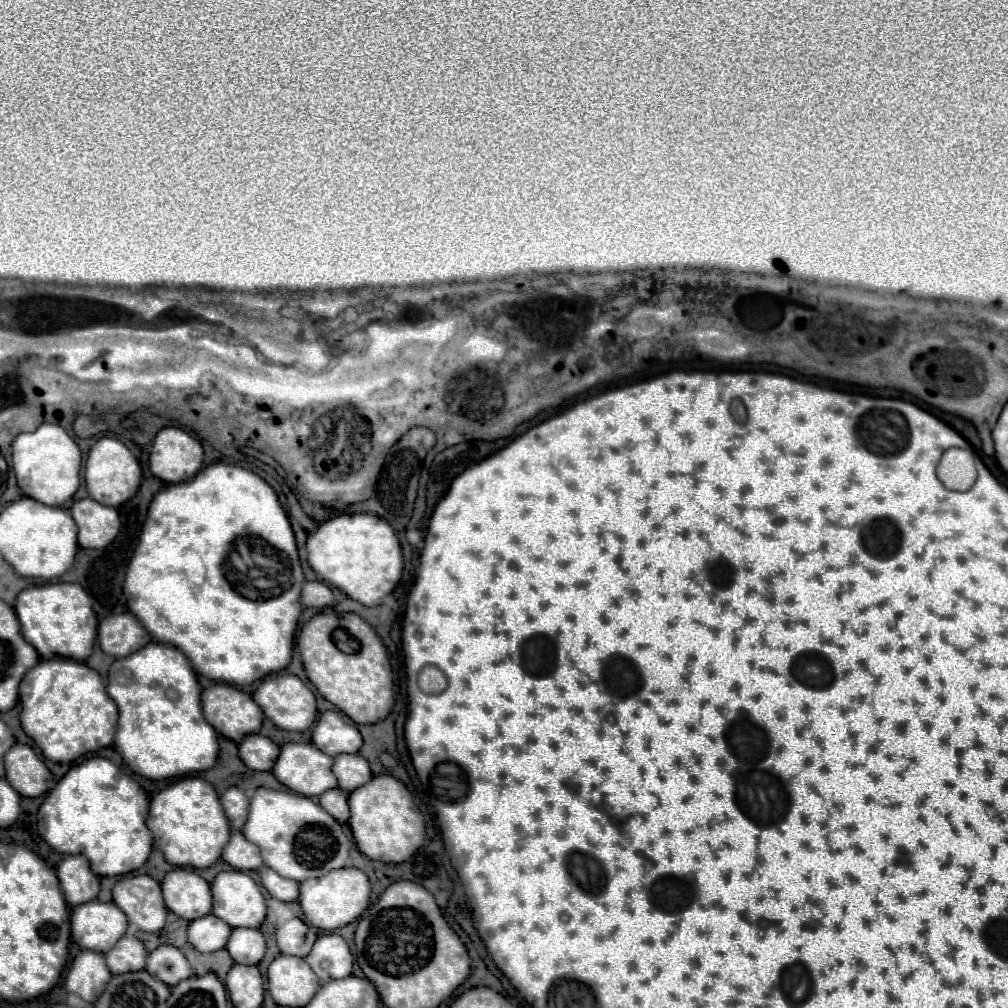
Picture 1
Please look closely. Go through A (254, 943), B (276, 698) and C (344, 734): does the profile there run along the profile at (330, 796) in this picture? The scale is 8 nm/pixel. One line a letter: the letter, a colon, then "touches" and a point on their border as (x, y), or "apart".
A: apart
B: apart
C: apart

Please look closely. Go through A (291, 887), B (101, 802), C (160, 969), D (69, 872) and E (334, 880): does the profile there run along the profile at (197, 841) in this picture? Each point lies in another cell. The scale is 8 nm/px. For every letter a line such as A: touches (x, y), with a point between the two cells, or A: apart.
A: apart
B: touches (148, 826)
C: apart
D: apart
E: apart

